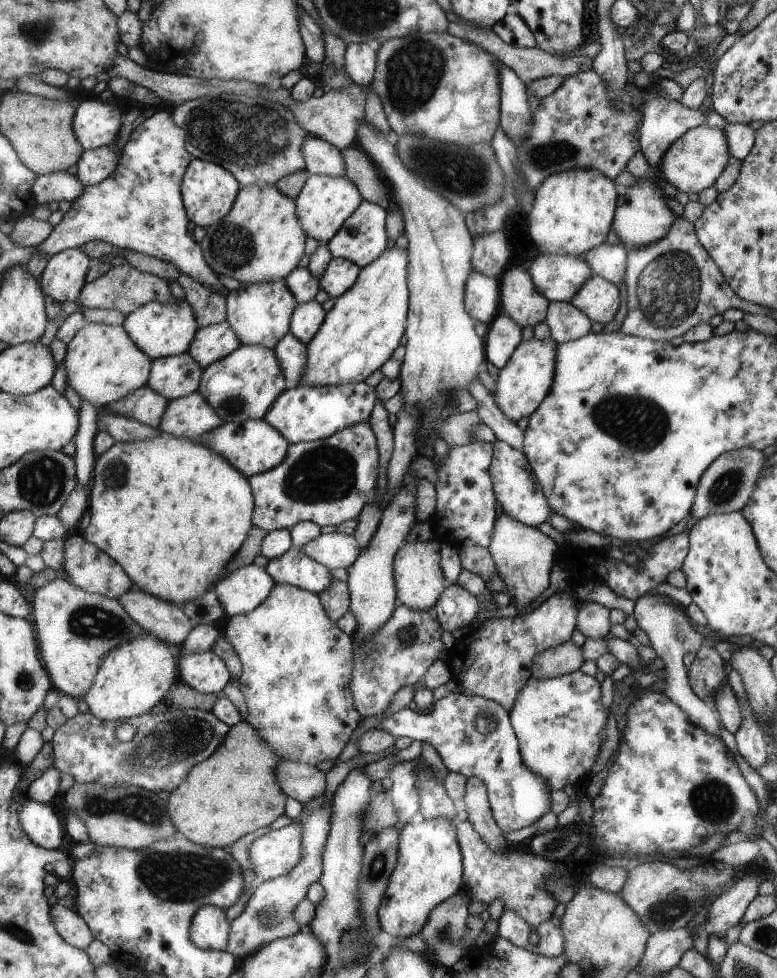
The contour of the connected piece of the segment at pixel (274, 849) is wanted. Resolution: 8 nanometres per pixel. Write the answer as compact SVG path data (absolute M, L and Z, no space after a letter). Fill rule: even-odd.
M297 817L289 824L268 831L247 846L255 883L287 874L302 860L303 826Z

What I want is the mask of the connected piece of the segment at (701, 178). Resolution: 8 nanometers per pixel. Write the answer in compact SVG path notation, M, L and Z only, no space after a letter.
M707 124L695 126L684 132L663 157L658 178L666 180L679 193L698 194L714 184L731 156L725 132L721 128L709 128Z

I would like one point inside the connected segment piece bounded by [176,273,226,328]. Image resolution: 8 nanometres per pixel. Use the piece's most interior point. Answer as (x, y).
(209, 306)

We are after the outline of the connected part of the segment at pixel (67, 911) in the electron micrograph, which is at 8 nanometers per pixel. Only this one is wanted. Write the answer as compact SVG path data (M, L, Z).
M61 902L52 906L52 917L58 931L75 948L86 950L89 944L96 939L87 921L76 911L75 908L67 908Z

